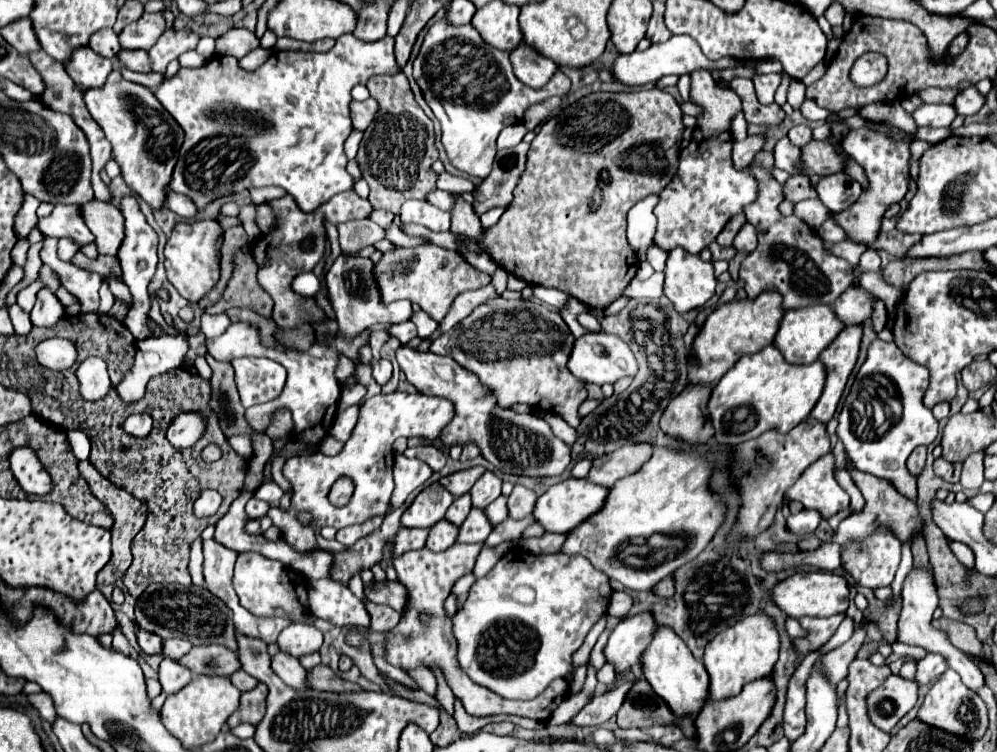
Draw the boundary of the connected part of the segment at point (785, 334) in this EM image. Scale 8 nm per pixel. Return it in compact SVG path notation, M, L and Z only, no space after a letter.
M818 305L818 307L804 307L798 311L786 311L780 321L780 329L776 333L774 347L784 355L786 361L796 363L796 365L808 365L818 359L822 349L826 349L838 337L842 329L844 325L836 319L832 307Z

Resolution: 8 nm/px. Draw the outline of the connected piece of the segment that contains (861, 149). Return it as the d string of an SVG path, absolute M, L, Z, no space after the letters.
M852 129L850 135L846 139L842 139L842 147L858 165L864 167L866 177L870 181L870 191L864 191L862 199L858 199L858 203L854 203L854 207L850 207L842 213L834 213L834 221L840 227L844 227L844 231L848 233L848 239L868 245L874 241L874 237L880 229L880 219L882 219L886 207L892 203L898 203L908 191L906 175L908 175L910 149L908 149L908 143L898 143L898 141L888 139L886 135L870 131L870 129Z

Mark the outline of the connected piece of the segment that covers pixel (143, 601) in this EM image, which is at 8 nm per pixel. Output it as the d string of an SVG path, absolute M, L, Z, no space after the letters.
M170 583L150 585L148 591L144 591L136 603L136 623L140 623L140 629L158 633L162 639L182 637L192 645L220 643L230 649L236 649L236 629L232 623L230 609L218 597L210 595L206 587L184 587Z

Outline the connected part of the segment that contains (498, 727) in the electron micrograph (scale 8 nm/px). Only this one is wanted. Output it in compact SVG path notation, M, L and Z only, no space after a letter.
M490 723L490 725L486 725L482 731L496 733L496 735L512 735L514 725L512 725L512 723Z

